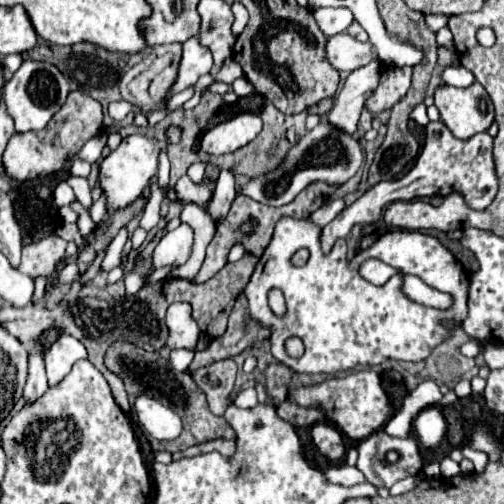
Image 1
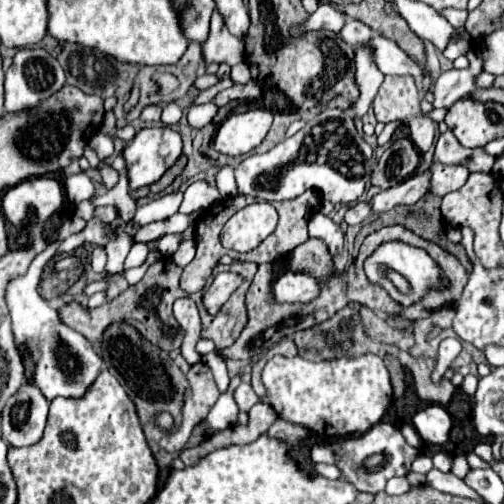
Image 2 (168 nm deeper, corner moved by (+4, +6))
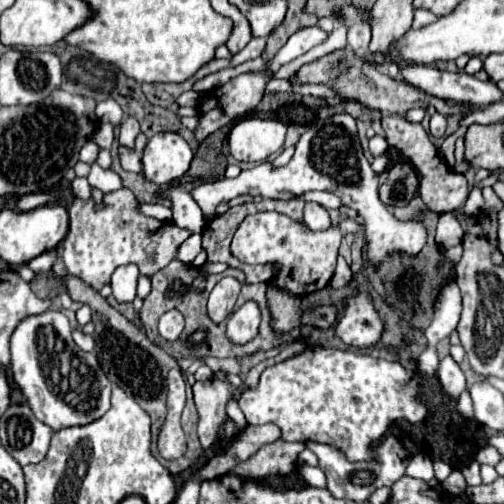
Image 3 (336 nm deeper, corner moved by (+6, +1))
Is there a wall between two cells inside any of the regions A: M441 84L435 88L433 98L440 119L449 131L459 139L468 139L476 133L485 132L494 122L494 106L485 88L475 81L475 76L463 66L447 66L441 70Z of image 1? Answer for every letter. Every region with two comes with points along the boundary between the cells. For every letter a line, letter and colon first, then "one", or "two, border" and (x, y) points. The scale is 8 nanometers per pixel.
A: two, border (475, 81), (465, 87), (446, 84)

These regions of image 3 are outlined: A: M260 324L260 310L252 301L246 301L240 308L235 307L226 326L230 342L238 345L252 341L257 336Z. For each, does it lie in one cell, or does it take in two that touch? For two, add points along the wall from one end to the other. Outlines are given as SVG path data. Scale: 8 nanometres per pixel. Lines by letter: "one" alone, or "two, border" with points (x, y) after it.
A: one

